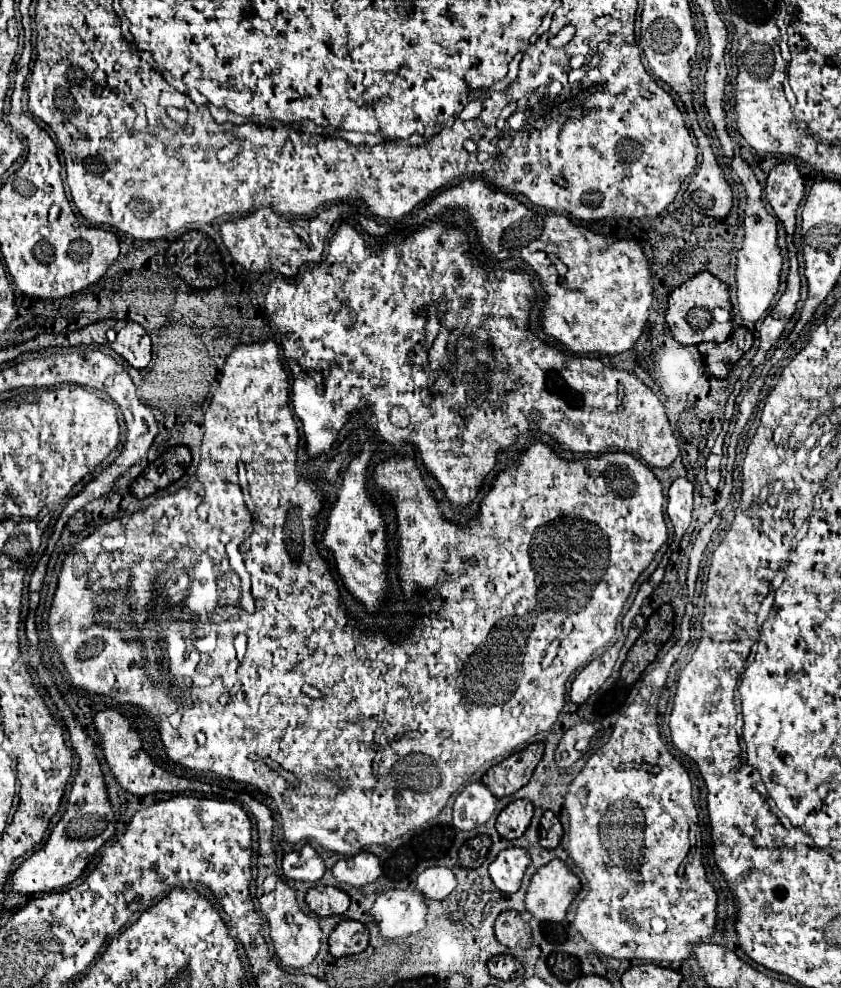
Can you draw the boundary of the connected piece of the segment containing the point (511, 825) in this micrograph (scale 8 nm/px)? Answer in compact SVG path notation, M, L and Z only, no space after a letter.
M516 799L506 809L500 811L496 819L496 829L506 839L518 839L528 829L534 815L534 805L528 799Z

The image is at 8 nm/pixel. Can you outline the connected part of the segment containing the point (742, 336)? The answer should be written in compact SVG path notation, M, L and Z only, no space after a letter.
M738 327L724 343L700 343L698 351L706 361L706 371L716 379L726 379L730 375L730 369L752 347L752 341L752 333L744 327Z

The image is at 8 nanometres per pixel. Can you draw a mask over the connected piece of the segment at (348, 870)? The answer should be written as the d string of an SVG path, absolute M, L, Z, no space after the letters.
M366 851L358 853L354 857L340 859L332 871L340 883L348 883L348 885L356 885L356 887L374 883L382 875L378 857L372 853L366 853Z

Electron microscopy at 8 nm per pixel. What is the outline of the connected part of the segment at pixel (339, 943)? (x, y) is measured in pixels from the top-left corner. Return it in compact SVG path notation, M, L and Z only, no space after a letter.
M344 919L338 923L334 933L330 935L330 953L334 957L344 957L344 955L354 955L360 953L368 947L370 933L368 929L354 919Z

